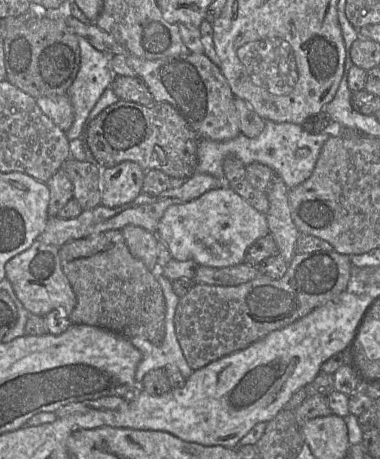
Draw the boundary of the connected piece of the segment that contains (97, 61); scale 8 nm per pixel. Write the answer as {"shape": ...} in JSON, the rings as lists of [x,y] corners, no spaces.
{"shape":[[[78,36],[81,54],[80,68],[67,91],[74,110],[74,121],[66,132],[69,141],[83,137],[84,124],[106,88],[111,86],[114,73],[111,55],[94,48],[84,37]]]}

